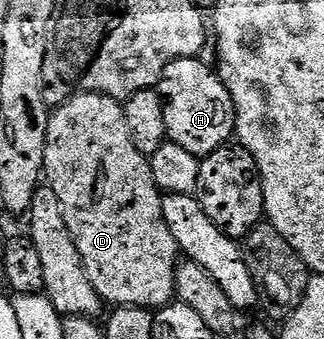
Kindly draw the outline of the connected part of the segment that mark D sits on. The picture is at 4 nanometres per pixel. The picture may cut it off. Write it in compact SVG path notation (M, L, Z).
M99 93L72 97L49 114L43 157L42 171L61 209L62 222L77 249L86 278L103 302L147 310L171 304L176 297L175 267L180 250L163 219L162 195L154 184L149 158L136 151L126 131L125 108Z

